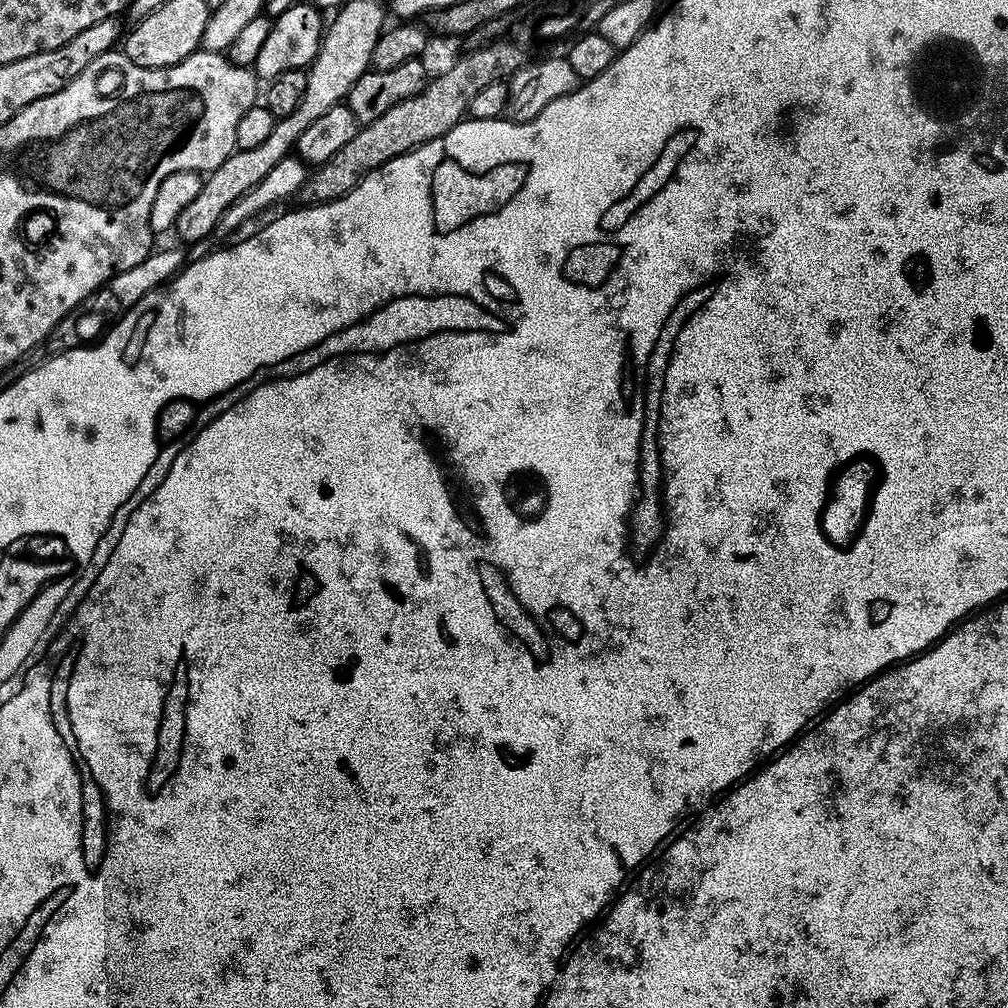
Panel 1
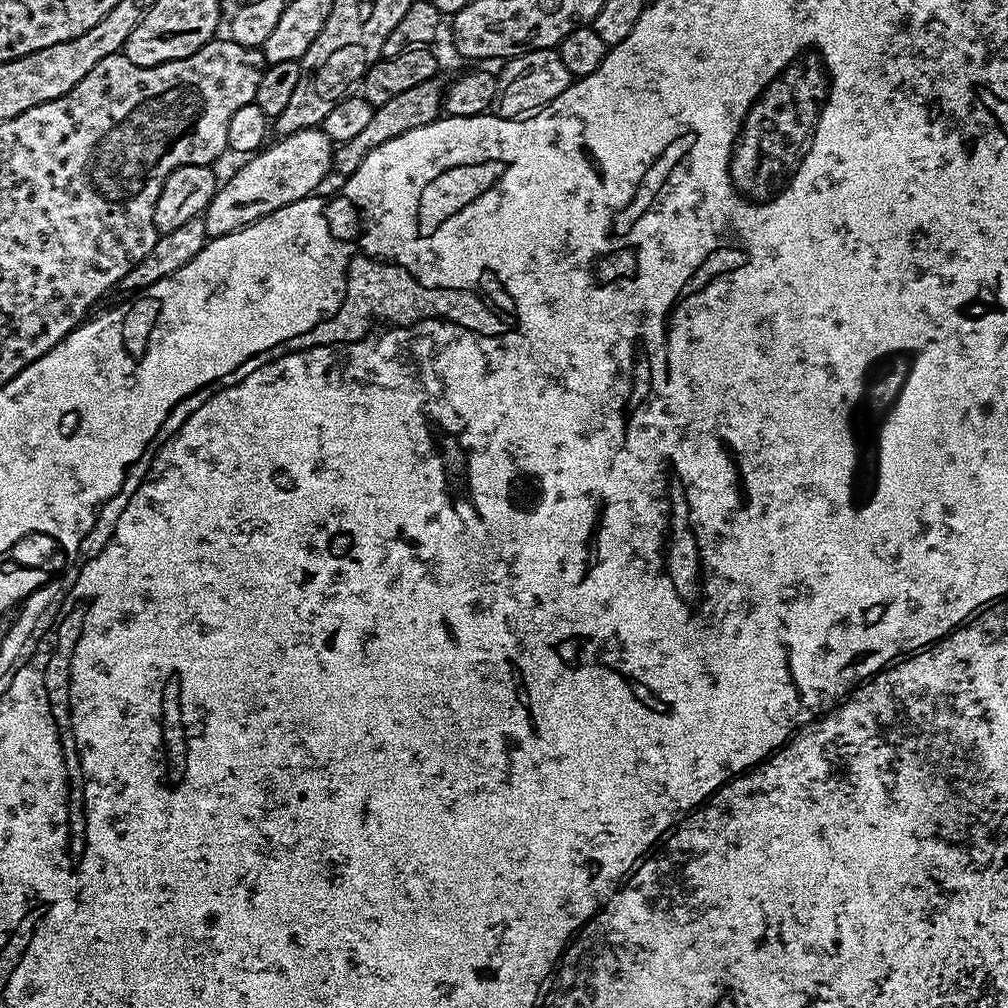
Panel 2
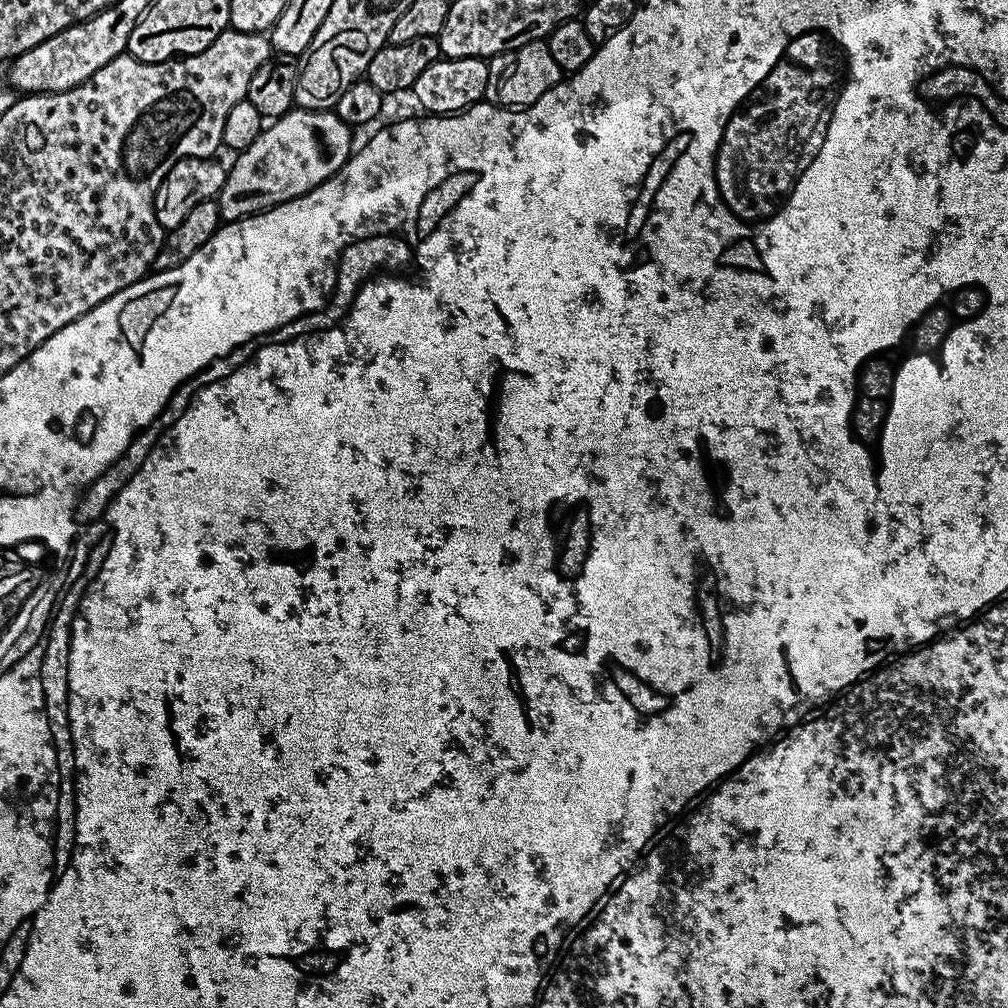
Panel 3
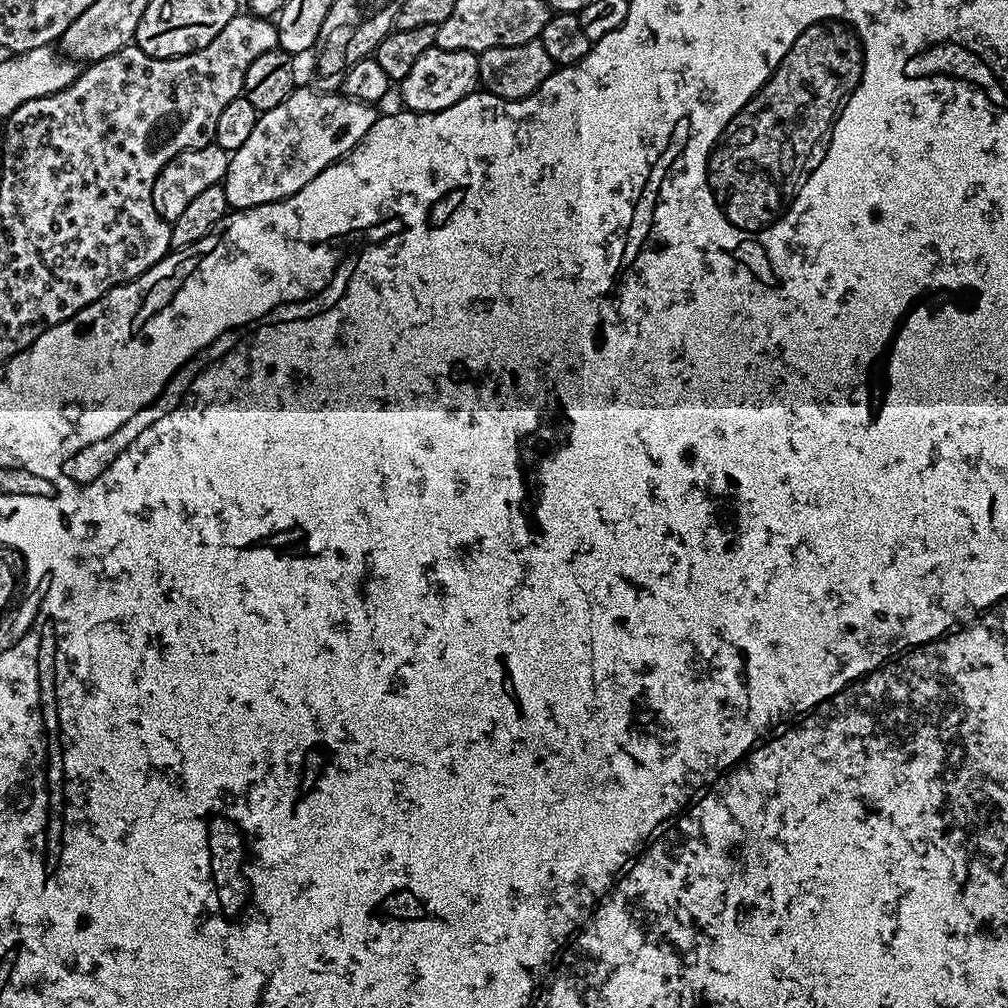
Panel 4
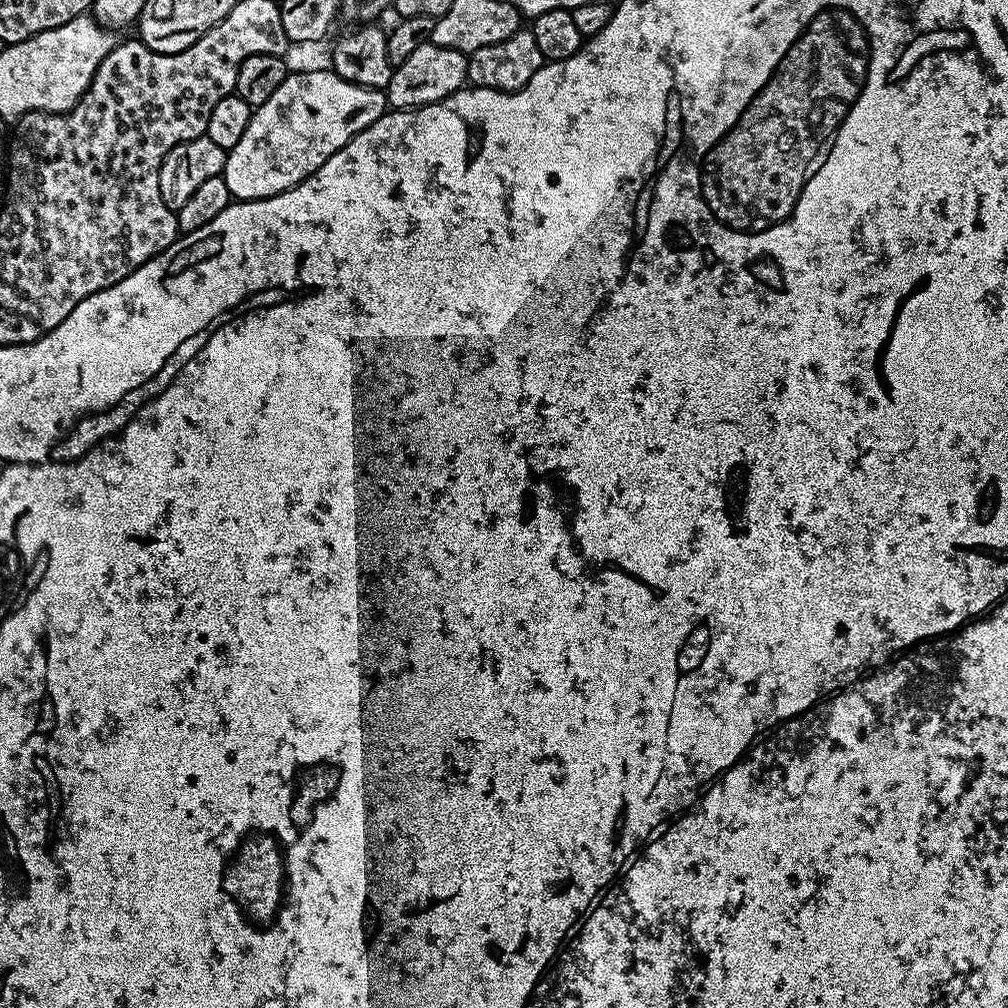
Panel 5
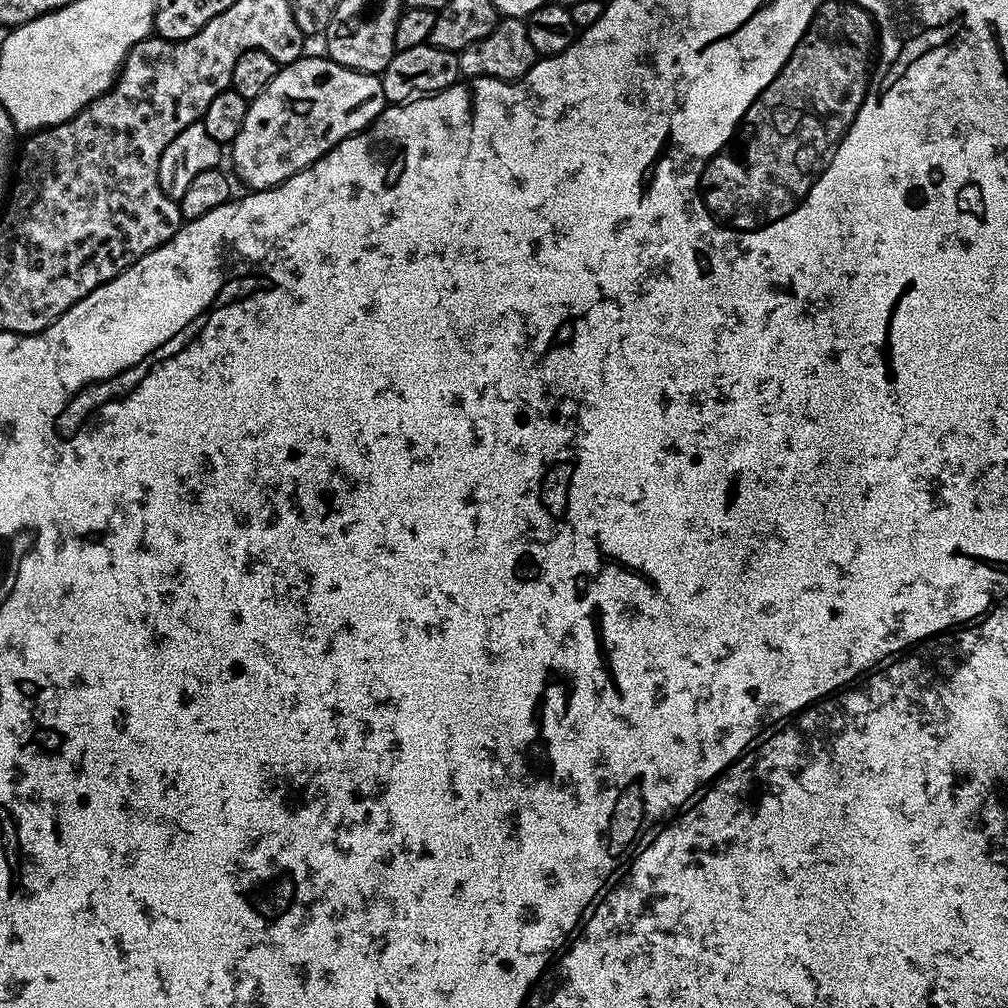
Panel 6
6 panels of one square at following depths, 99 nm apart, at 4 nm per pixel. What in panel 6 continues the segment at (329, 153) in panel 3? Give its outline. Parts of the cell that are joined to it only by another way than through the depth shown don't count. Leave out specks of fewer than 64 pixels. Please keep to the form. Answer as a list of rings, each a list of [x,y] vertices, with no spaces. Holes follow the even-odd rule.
[[[305,54],[292,64],[283,65],[277,71],[274,82],[258,94],[248,106],[246,122],[230,145],[232,164],[240,180],[252,190],[277,188],[286,178],[298,174],[318,158],[322,158],[338,142],[356,132],[363,132],[384,111],[386,101],[380,76],[371,72],[356,72],[329,60],[327,55]]]

